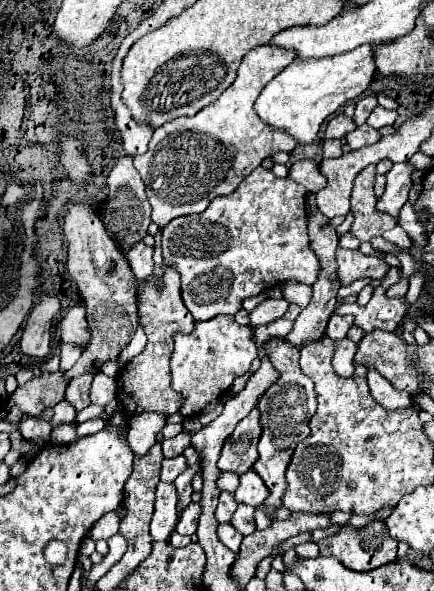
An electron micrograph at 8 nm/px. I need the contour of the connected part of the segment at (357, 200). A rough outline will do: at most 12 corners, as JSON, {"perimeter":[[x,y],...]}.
{"perimeter":[[375,164],[353,182],[351,234],[361,242],[397,226],[377,210]]}

